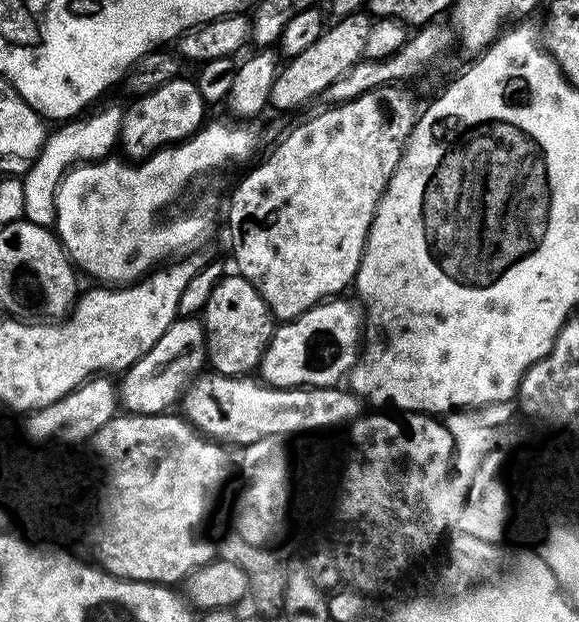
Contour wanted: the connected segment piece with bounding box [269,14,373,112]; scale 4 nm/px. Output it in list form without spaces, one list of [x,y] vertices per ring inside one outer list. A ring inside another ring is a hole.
[[[353,14],[335,21],[336,25],[325,27],[314,46],[302,50],[302,54],[291,57],[276,73],[273,88],[270,90],[271,107],[280,112],[288,112],[291,108],[300,108],[311,96],[319,97],[344,72],[349,72],[355,64],[361,62],[367,32],[371,30],[373,21],[367,15]]]

